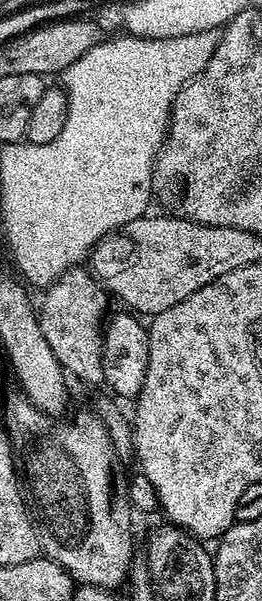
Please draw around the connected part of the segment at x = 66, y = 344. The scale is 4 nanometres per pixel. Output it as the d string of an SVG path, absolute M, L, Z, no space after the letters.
M78 266L66 271L56 283L52 283L50 287L46 288L44 295L47 296L43 299L43 307L41 303L37 314L41 325L41 333L45 333L45 341L49 341L49 349L53 349L53 357L57 357L57 361L63 366L64 372L72 380L75 378L80 379L83 383L102 384L103 336L101 332L105 326L105 316L108 314L107 302L109 302L109 296L107 292L91 276L90 270Z

